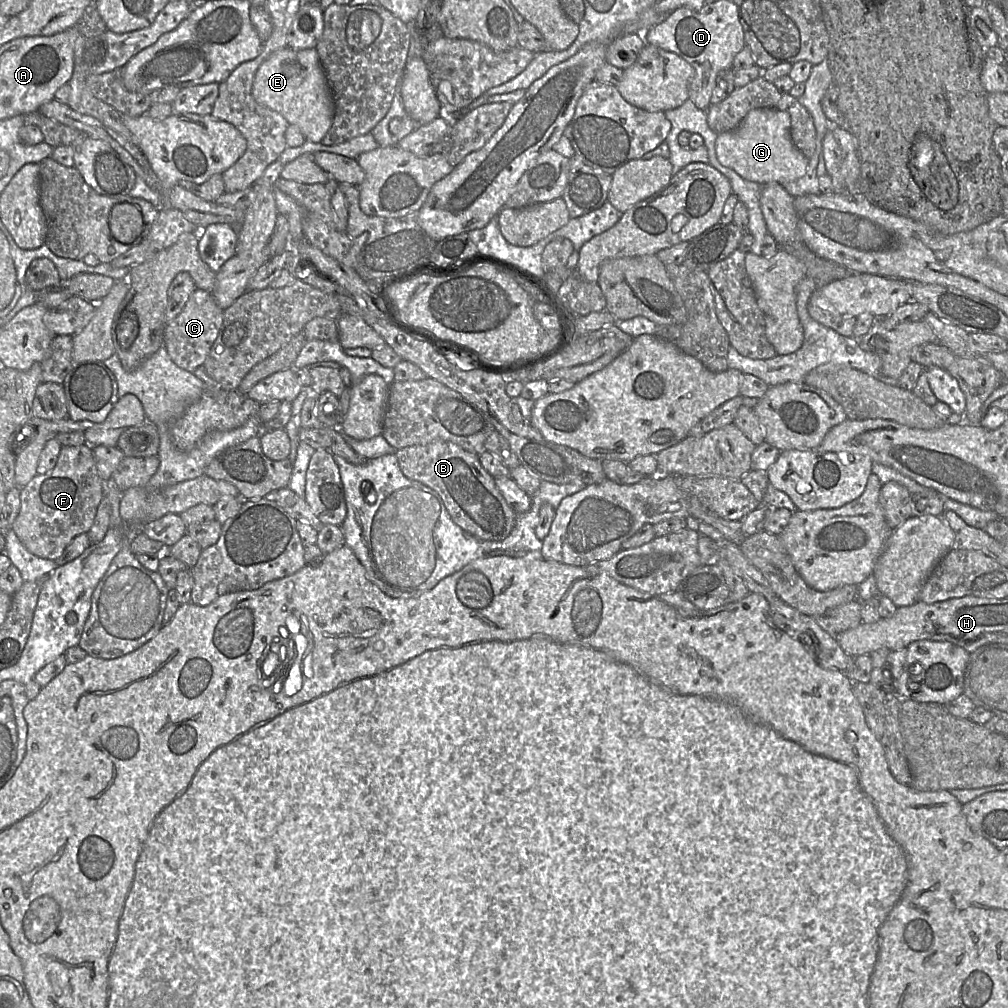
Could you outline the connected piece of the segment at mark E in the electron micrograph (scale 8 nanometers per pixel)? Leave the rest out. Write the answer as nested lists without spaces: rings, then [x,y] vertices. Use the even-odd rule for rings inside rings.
[[[286,46],[273,52],[256,72],[252,96],[297,126],[308,141],[320,143],[331,128],[335,104],[316,48],[293,50]]]

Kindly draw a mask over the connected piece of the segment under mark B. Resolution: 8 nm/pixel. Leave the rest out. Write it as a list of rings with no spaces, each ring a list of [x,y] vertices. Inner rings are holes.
[[[443,440],[397,449],[395,454],[403,474],[435,490],[452,520],[465,532],[484,541],[500,541],[509,536],[517,515],[496,487],[494,478],[481,465],[478,455]]]

